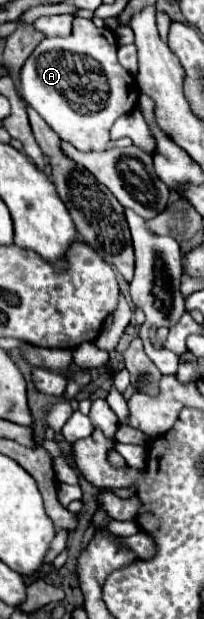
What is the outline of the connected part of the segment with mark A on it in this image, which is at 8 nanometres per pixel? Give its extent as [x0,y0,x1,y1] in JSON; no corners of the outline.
[20,17,140,151]

